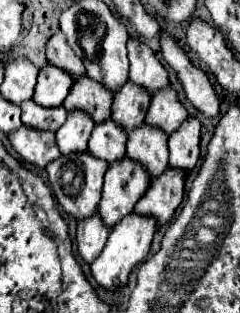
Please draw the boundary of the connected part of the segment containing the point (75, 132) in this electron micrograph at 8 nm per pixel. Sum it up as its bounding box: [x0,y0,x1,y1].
[56,111,94,155]

